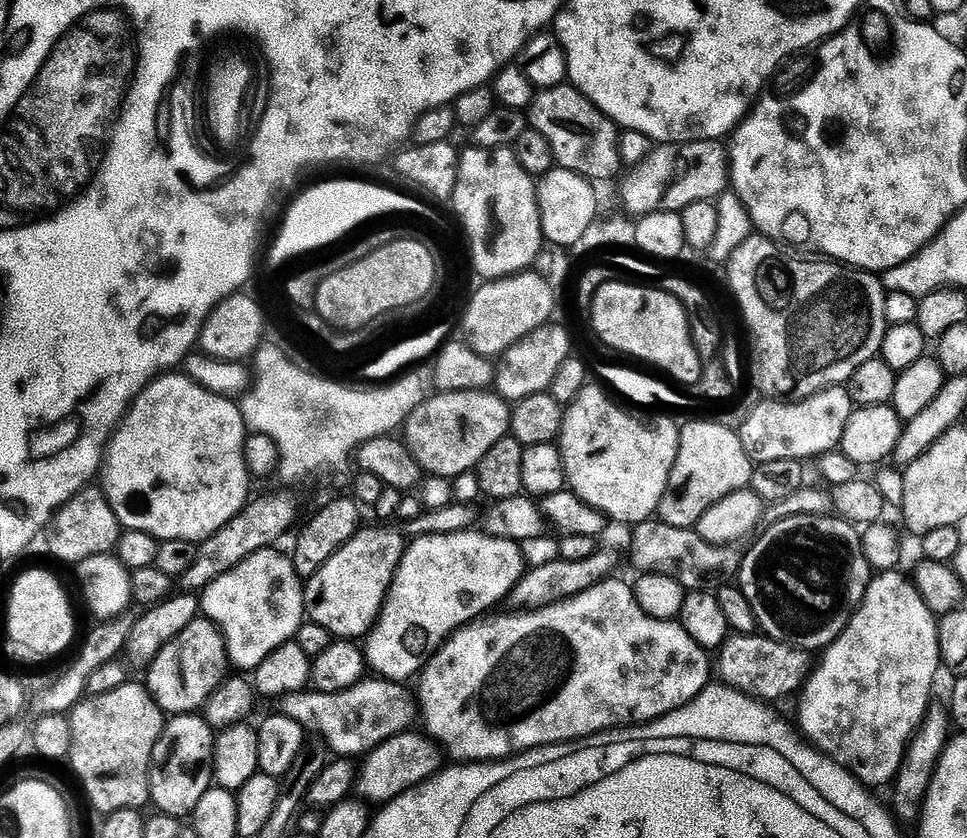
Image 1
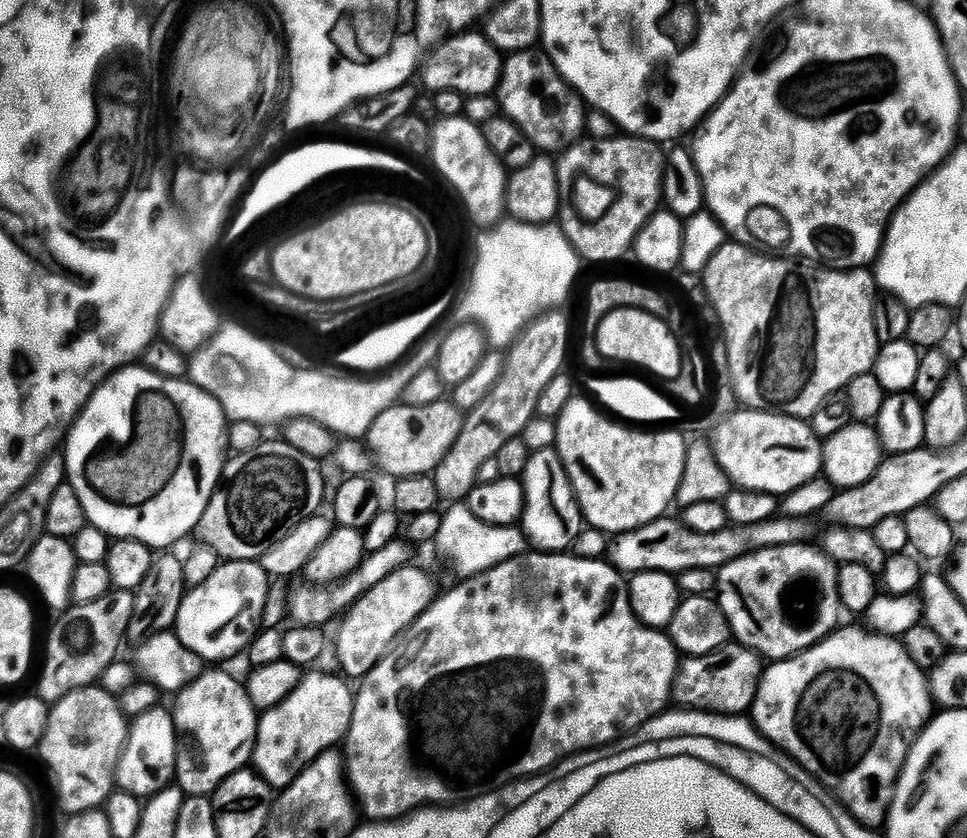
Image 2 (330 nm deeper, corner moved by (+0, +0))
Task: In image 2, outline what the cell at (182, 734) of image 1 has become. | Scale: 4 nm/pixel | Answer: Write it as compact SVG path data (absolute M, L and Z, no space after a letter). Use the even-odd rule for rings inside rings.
M149 707L131 721L128 729L128 743L116 767L116 784L119 791L128 792L137 798L151 798L173 783L176 775L176 753L178 733L171 711Z

